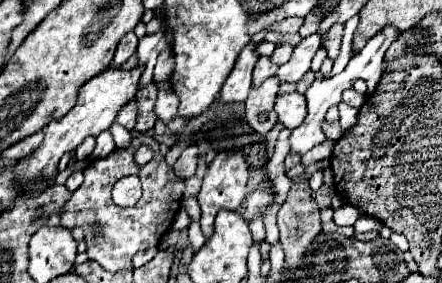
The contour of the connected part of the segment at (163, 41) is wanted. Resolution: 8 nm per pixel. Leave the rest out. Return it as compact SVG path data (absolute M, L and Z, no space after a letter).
M159 29L157 33L145 35L143 39L139 39L137 57L139 57L139 67L143 67L139 87L153 83L153 67L155 67L157 55L167 47L171 47L171 33L165 31L165 29Z

